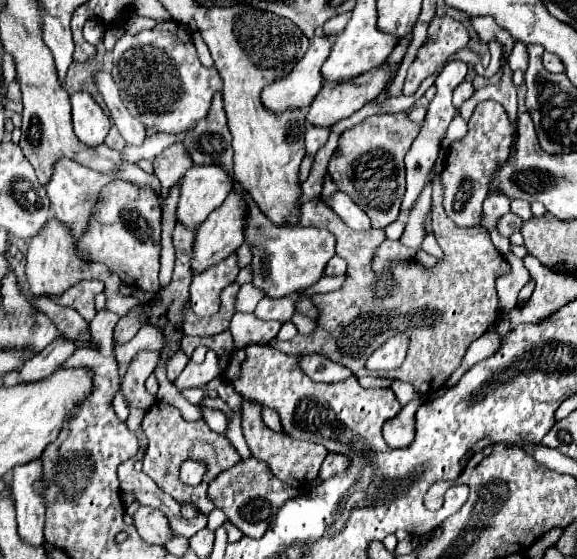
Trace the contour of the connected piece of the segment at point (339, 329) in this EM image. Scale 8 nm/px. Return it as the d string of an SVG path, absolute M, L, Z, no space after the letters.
M441 173L433 179L433 207L431 225L445 253L445 261L435 269L425 271L415 261L393 267L397 289L387 299L377 299L371 291L375 275L371 271L371 259L375 249L385 241L383 229L353 231L339 221L339 215L323 205L321 199L313 199L299 207L299 221L303 227L325 227L337 239L337 255L349 265L347 281L339 291L313 295L313 305L321 311L317 331L309 337L297 335L291 341L271 339L269 345L291 355L319 353L335 363L351 369L355 377L371 375L363 365L365 359L395 331L405 331L411 337L407 357L399 369L389 371L391 379L407 381L417 391L435 391L445 385L447 377L459 367L471 341L481 337L489 325L499 317L499 297L495 291L497 277L511 271L505 257L491 245L487 229L457 227L443 209Z

